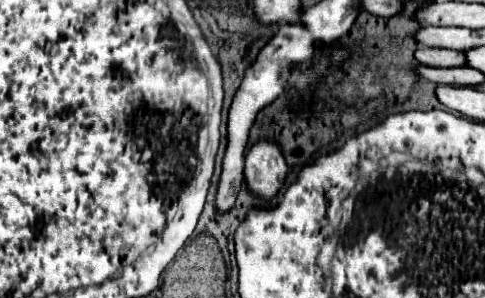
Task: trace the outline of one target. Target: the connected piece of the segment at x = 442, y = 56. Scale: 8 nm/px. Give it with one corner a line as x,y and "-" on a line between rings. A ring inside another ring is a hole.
420,45
414,57
422,65
430,65
430,67
466,67
464,53
452,49
434,49
434,47

